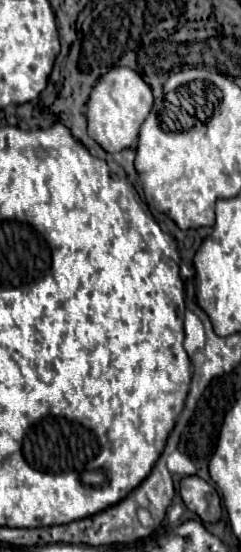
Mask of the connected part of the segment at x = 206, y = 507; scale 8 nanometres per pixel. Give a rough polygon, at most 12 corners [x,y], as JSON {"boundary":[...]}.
{"boundary":[[198,475],[180,481],[180,495],[204,523],[222,515],[216,489]]}

